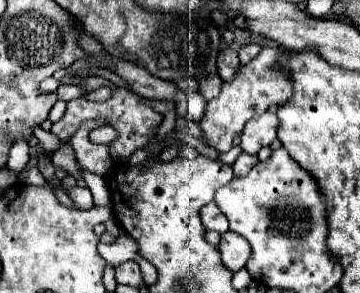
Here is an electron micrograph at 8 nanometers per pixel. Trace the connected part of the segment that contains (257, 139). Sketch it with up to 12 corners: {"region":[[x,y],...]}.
{"region":[[272,112],[248,120],[242,150],[258,154],[276,138],[278,118]]}

